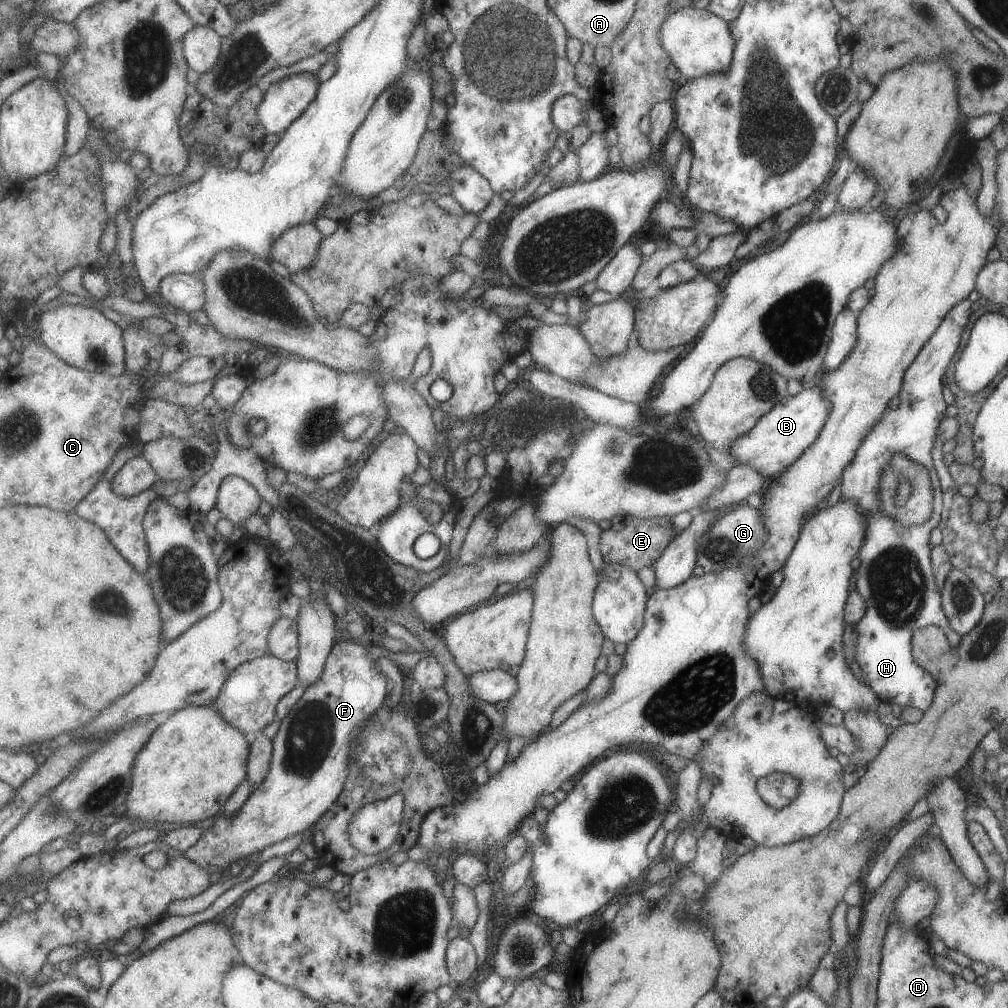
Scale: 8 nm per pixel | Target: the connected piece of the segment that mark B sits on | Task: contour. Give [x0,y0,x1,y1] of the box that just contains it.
[728,385,831,478]

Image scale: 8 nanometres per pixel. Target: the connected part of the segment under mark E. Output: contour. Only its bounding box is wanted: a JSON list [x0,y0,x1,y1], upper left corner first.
[599,516,673,573]

